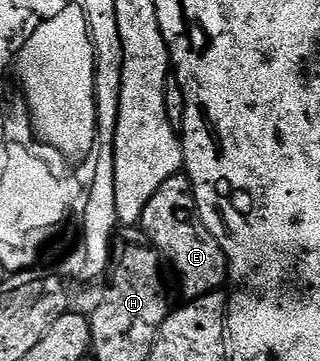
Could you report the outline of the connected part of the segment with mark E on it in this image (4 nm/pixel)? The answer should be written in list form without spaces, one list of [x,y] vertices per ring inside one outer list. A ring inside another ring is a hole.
[[[179,174],[168,178],[168,182],[164,182],[164,186],[152,194],[148,206],[144,206],[140,228],[146,231],[145,239],[157,248],[169,275],[170,272],[174,275],[174,284],[183,301],[217,292],[227,283],[226,255],[221,242],[211,234],[200,218],[189,176]]]

